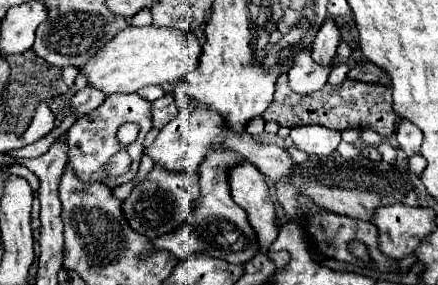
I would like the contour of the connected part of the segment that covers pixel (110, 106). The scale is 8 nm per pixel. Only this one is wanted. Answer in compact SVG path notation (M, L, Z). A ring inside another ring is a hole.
M115 93L111 97L107 97L97 109L93 109L91 113L79 117L71 129L67 131L67 145L69 145L69 159L67 159L67 165L73 169L73 173L79 177L79 181L83 185L91 185L91 183L103 183L107 185L109 189L115 189L127 181L131 181L135 175L137 175L137 169L139 169L139 163L141 163L141 157L143 157L143 137L149 133L151 129L151 107L149 107L149 101L147 99L141 99L139 95L131 93L131 95L123 95L123 93ZM125 121L133 121L139 125L139 137L131 143L131 145L121 145L115 137L117 133L117 127ZM117 151L127 151L133 159L133 169L129 169L127 175L119 177L119 179L109 179L103 171L103 165L107 163L107 159L111 155L115 155Z

